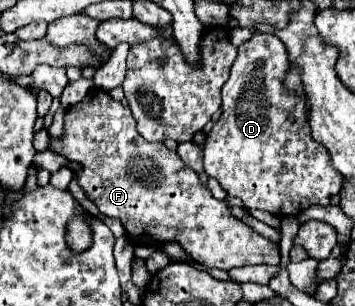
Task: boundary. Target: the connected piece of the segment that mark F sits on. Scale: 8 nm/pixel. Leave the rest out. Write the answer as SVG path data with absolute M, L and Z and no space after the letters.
M91 89L87 99L79 101L65 113L65 135L61 141L51 141L49 149L65 155L69 161L83 165L77 173L79 185L97 205L99 213L107 217L119 217L125 231L137 245L161 245L177 241L197 263L205 267L231 269L243 265L279 265L279 243L255 233L251 227L241 223L229 207L217 201L207 187L199 181L199 175L189 169L175 151L169 151L161 143L145 141L135 127L131 109L125 109L121 101L115 101L103 89Z

